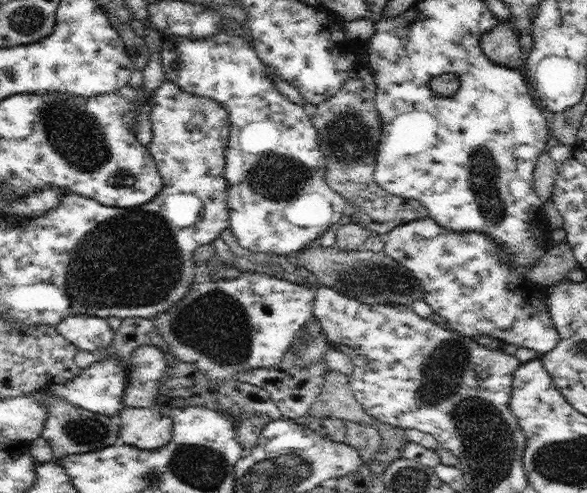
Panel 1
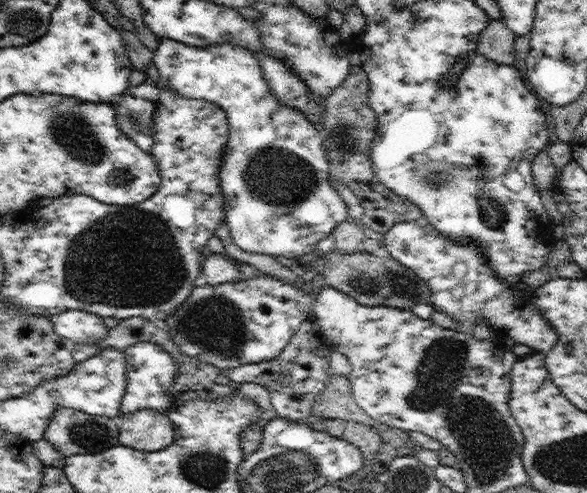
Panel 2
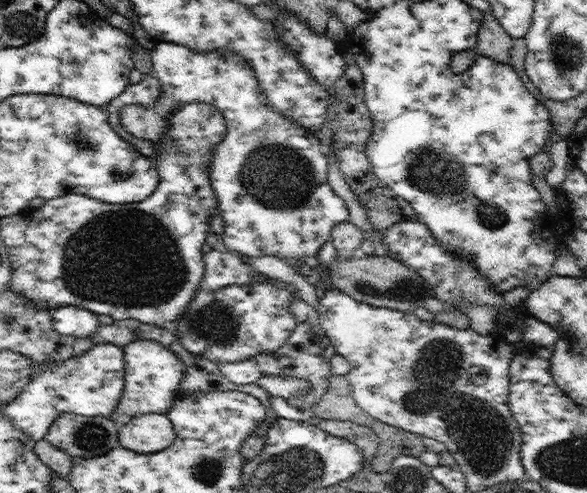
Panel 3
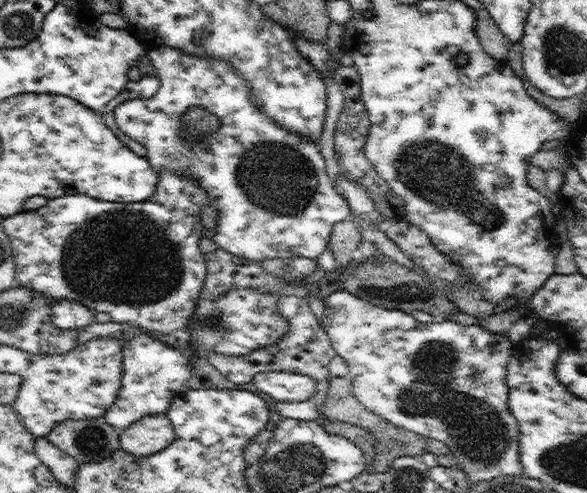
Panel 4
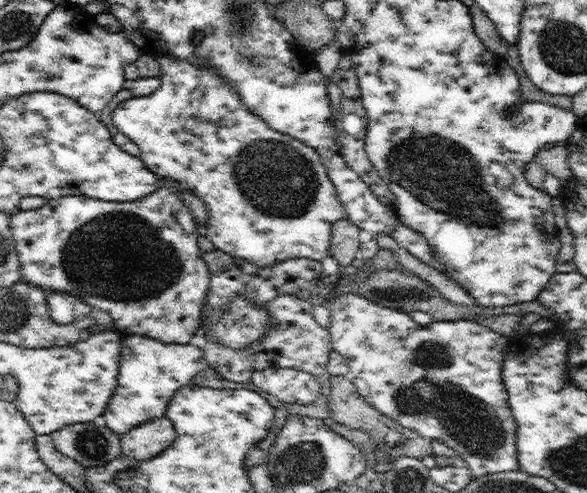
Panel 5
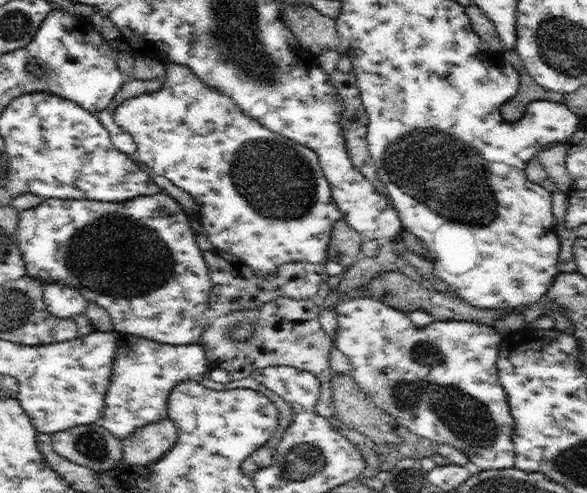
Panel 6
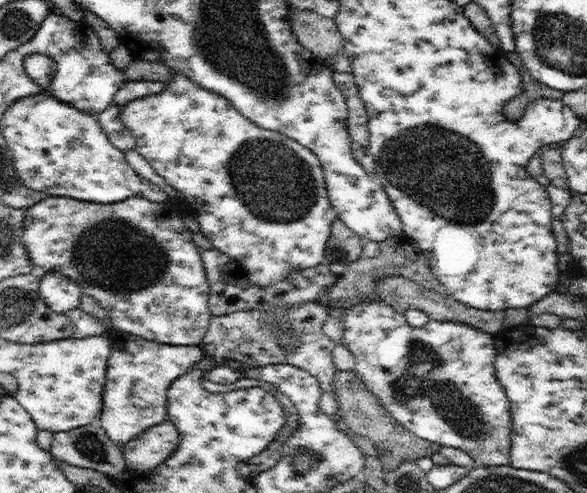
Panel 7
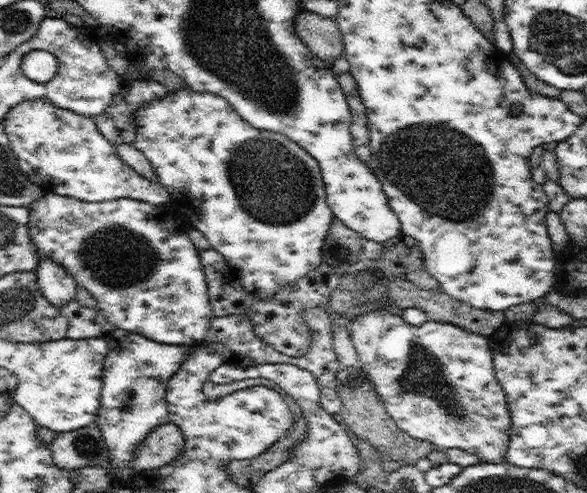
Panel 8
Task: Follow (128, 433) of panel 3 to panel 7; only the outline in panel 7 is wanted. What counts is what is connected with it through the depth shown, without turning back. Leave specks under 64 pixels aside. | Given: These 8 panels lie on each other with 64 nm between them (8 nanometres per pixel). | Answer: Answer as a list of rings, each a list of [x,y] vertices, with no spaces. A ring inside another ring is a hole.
[[[166,420],[141,432],[123,448],[125,461],[130,469],[150,471],[160,466],[178,446],[180,433]]]

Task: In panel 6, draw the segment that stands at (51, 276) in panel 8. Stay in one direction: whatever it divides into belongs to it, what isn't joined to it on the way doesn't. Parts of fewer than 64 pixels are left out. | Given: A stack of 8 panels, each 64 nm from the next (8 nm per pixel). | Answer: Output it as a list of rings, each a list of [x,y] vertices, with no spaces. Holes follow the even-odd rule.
[[[43,283],[43,299],[48,312],[60,318],[74,318],[85,312],[88,300],[76,291],[62,283]]]

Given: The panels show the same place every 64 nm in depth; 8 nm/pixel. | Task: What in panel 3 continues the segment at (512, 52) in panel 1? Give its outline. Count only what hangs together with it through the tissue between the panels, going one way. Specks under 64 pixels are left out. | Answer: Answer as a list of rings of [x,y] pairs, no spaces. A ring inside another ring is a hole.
[[[483,13],[483,23],[477,34],[475,52],[492,60],[508,63],[514,39],[504,30],[492,13]]]

